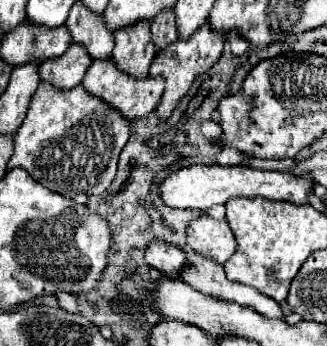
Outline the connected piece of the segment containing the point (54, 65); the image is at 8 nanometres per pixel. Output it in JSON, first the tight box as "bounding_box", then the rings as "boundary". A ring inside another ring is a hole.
{"bounding_box":[40,45,92,89],"boundary":[[[70,45],[60,57],[52,57],[40,65],[40,79],[60,89],[70,89],[82,81],[90,63],[92,57],[88,57],[84,45]]]}

